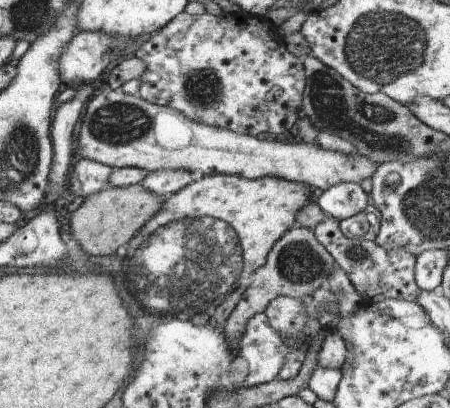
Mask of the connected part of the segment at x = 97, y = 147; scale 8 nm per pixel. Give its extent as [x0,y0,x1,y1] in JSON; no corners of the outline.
[79,87,377,189]

